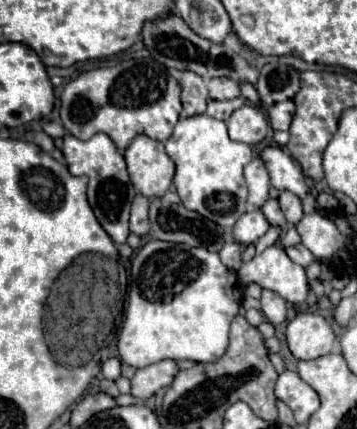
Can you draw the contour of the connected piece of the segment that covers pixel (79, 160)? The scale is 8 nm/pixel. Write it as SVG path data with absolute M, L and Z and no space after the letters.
M99 132L89 140L77 140L71 134L65 134L63 156L65 156L67 168L73 176L87 176L89 178L87 200L89 200L99 224L103 226L103 230L109 234L109 238L115 244L123 244L129 236L127 222L129 222L131 202L135 198L135 190L129 180L123 154L115 148L115 144L111 142L111 138L107 134Z

